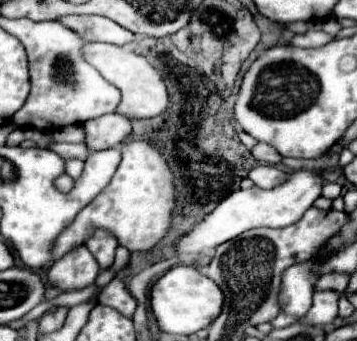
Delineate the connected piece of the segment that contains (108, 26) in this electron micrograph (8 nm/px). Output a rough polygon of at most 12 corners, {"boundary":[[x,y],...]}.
{"boundary":[[66,16],[88,42],[124,46],[138,40],[106,16]]}

